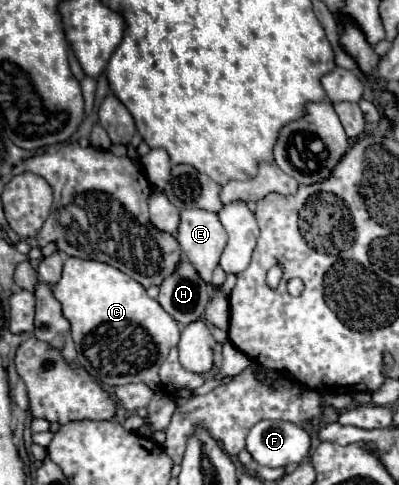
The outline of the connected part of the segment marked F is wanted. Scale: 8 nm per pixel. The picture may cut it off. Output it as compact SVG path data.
M259 421L247 435L247 451L263 467L301 463L309 447L307 431L287 421Z

